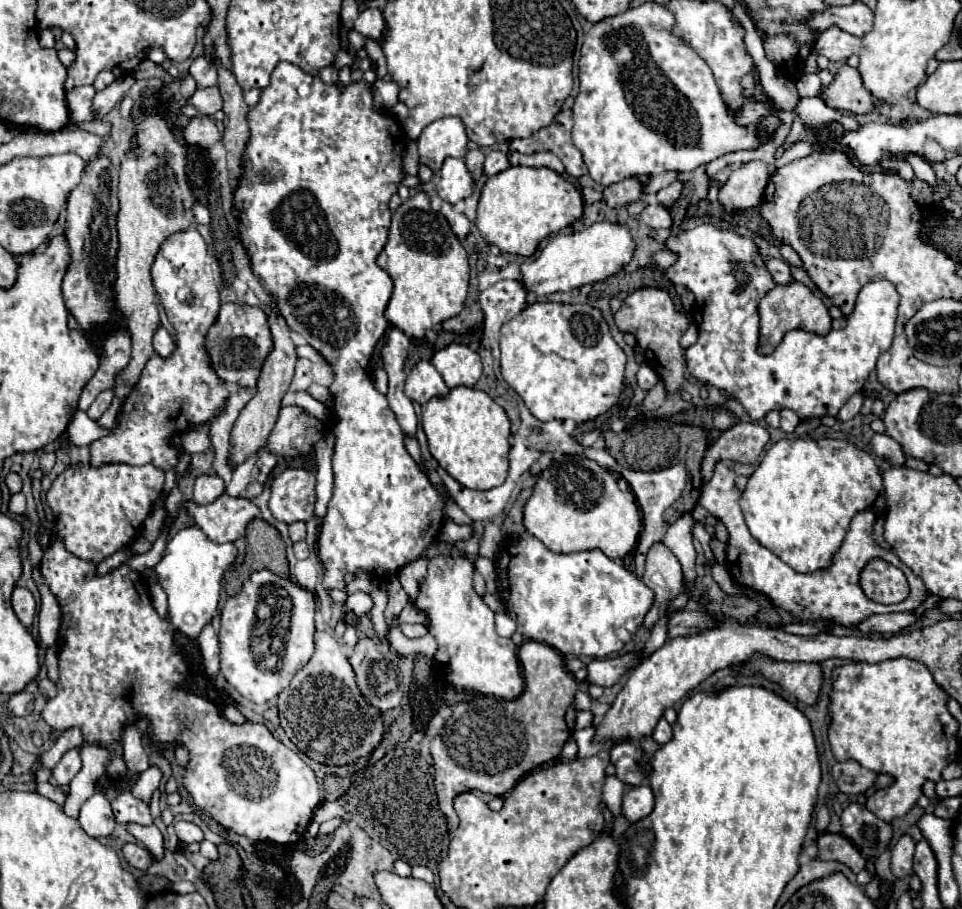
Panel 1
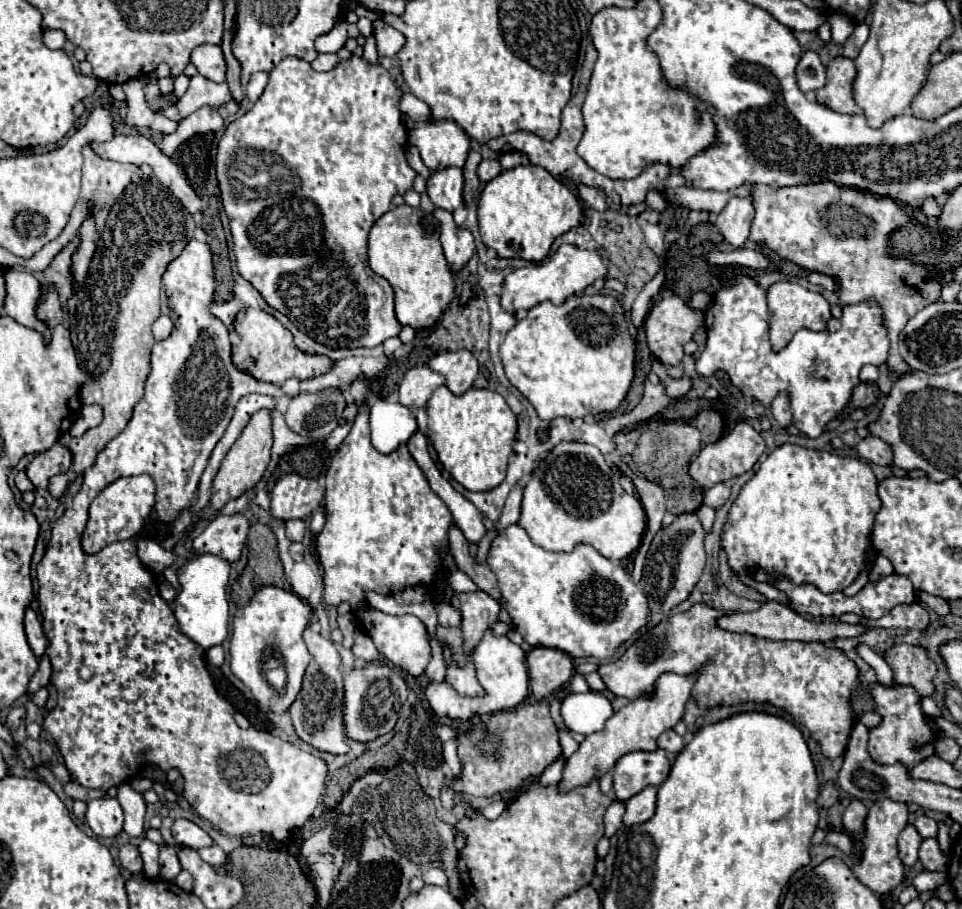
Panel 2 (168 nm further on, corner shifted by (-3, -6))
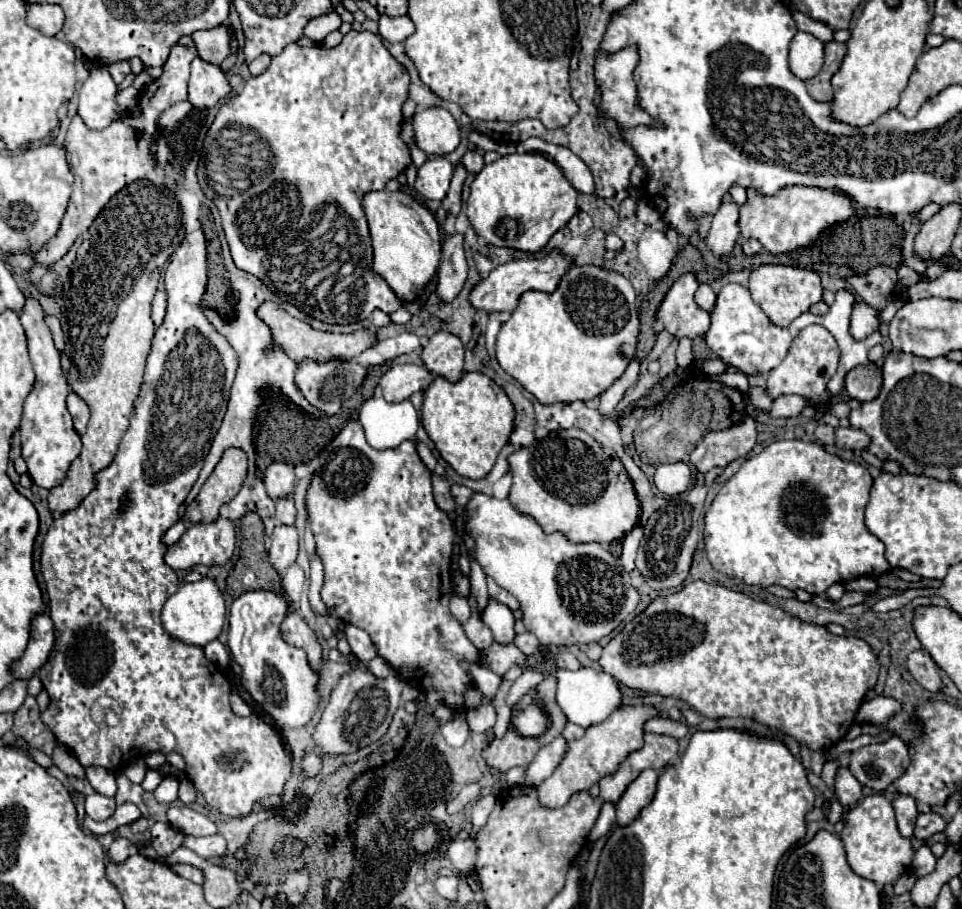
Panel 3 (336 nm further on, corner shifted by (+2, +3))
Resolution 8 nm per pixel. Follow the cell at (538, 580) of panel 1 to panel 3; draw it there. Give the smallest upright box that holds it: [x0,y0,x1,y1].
[463,492,639,648]

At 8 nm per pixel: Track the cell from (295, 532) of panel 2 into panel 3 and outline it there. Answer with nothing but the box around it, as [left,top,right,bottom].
[275,496,295,524]

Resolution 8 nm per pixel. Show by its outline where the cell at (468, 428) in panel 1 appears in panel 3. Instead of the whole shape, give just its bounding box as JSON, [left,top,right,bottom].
[421,372,515,478]

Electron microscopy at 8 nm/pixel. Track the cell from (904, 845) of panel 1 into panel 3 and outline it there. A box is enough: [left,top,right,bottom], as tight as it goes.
[893,794,919,838]

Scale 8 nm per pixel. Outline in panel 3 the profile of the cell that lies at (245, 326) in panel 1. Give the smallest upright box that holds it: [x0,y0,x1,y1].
[259,302,377,362]

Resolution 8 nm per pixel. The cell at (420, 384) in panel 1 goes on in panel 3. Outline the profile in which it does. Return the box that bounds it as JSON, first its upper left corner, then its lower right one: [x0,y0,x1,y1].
[379,364,433,402]

